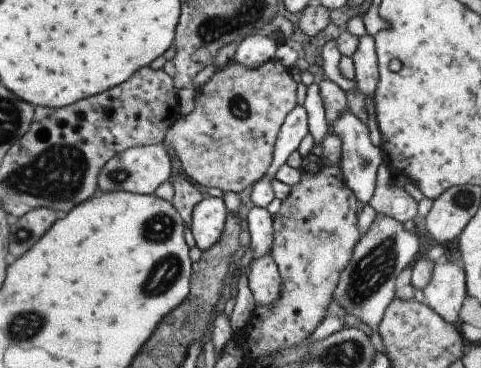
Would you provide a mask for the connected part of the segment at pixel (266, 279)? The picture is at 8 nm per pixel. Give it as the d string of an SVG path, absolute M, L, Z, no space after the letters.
M269 253L250 262L246 278L255 304L270 307L278 299L280 277Z

